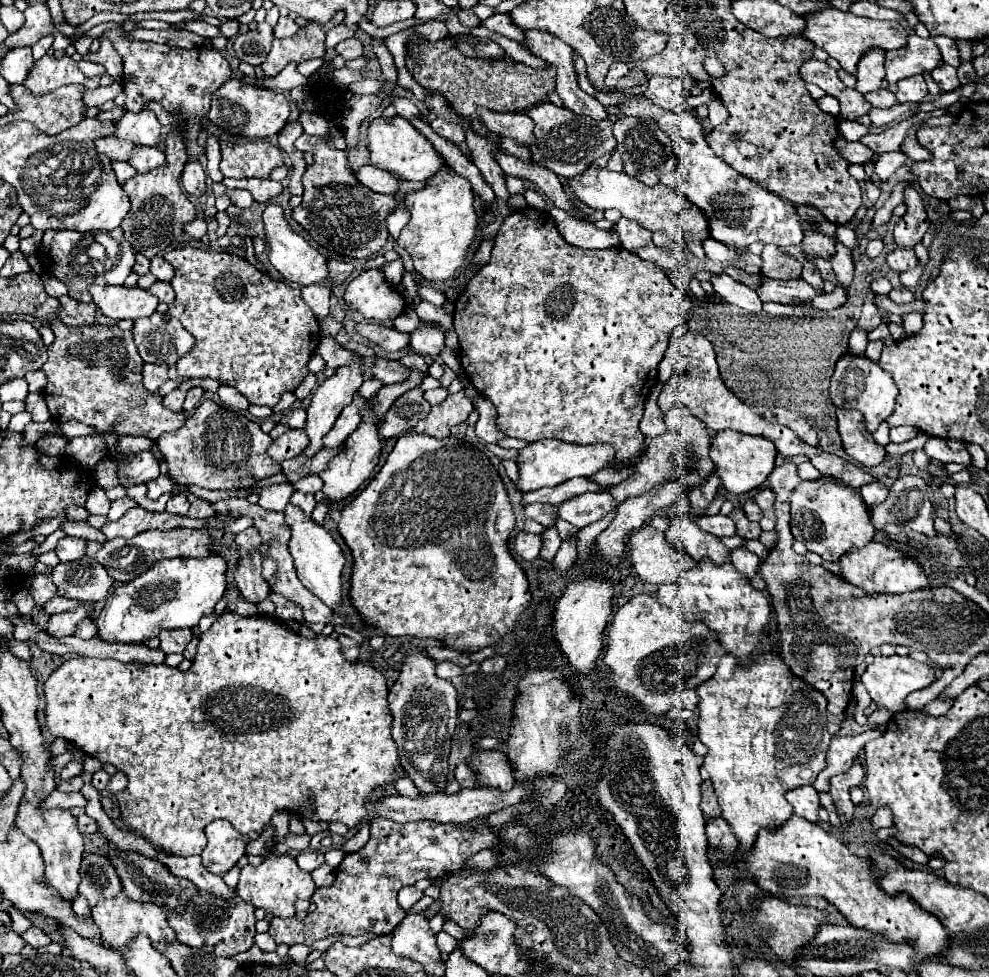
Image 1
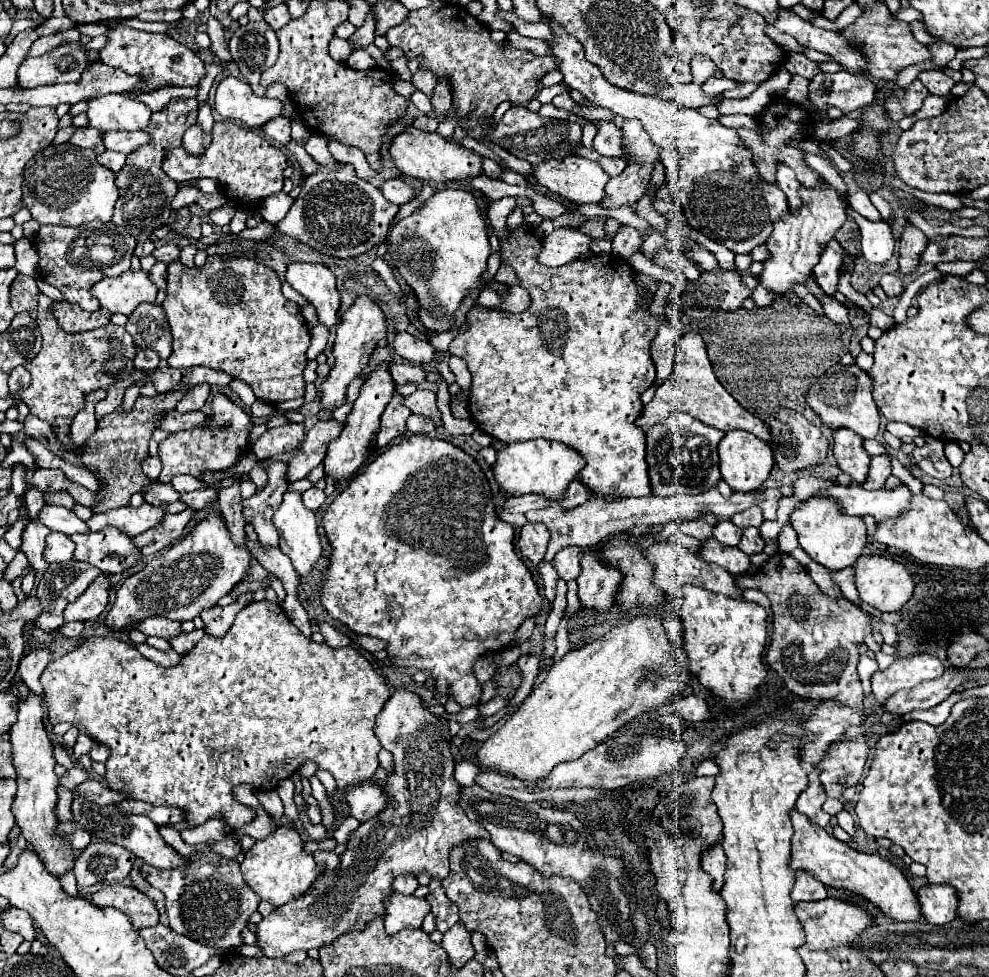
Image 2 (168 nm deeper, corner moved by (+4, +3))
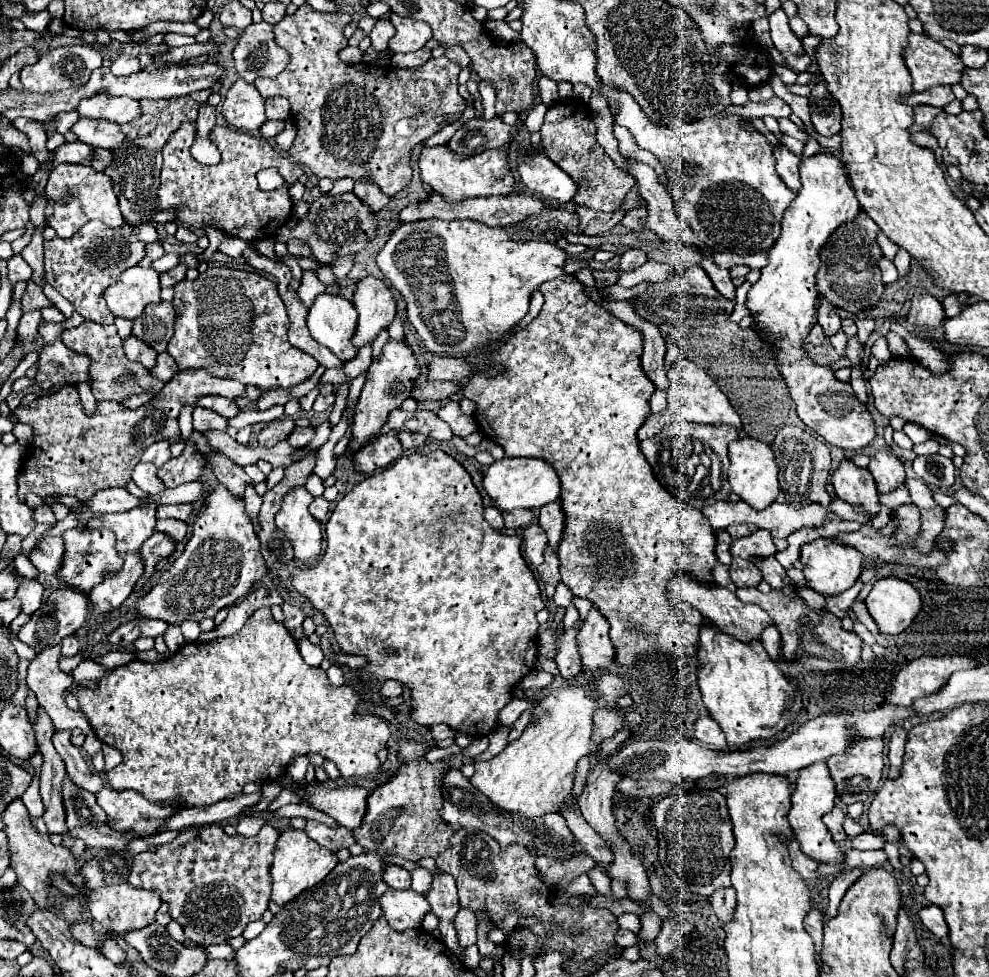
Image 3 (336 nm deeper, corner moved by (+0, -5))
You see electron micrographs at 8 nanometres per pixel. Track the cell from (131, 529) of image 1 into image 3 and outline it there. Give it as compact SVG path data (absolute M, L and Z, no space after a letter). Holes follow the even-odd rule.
M141 506L123 514L103 514L91 518L87 528L107 528L117 538L117 552L137 552L141 544L153 534L155 506Z

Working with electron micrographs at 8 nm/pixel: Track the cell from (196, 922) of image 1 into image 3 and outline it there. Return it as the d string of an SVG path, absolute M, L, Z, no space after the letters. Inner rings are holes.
M215 824L183 830L175 840L157 846L155 852L137 854L133 860L133 870L129 874L129 884L135 888L155 890L169 904L169 916L183 926L189 942L197 946L225 944L229 938L241 936L245 926L253 920L259 920L267 910L273 882L269 866L273 864L273 848L277 838L279 830L269 824L265 824L253 838L245 838L241 834L227 836L223 828Z

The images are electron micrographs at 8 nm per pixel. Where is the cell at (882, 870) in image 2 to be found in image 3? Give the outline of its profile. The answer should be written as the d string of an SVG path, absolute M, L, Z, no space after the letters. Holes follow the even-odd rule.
M815 762L813 766L805 766L805 770L801 770L797 774L797 788L795 794L791 796L791 812L787 814L791 828L795 830L795 836L801 844L801 850L811 856L817 862L823 864L843 864L845 854L839 850L839 846L833 842L827 826L823 824L823 814L829 812L835 806L835 786L833 786L833 778L829 774L829 768L825 762Z

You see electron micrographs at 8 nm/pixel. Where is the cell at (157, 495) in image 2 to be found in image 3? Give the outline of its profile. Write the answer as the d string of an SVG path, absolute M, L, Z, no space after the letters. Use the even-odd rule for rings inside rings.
M139 462L133 470L133 482L147 494L159 494L161 490L165 490L165 486L155 476L155 472L157 472L157 466L153 466L151 462Z

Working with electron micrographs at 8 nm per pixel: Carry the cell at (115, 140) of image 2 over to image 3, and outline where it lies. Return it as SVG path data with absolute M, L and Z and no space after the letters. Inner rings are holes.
M79 118L71 132L85 144L89 146L101 146L111 150L115 144L123 142L123 134L115 122L105 122L105 120L95 120L95 118Z

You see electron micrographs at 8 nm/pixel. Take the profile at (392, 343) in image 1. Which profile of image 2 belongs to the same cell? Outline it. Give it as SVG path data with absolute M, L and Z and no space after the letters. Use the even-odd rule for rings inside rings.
M397 332L391 348L395 354L399 354L401 358L409 360L409 362L421 362L421 364L429 364L435 360L435 352L431 348L431 344L427 340L419 340L415 336L411 336L409 332Z

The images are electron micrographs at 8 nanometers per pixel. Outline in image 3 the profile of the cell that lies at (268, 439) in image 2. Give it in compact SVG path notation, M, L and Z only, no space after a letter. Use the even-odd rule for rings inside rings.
M309 426L309 428L295 428L295 430L289 434L287 442L289 442L291 446L295 446L295 448L303 448L303 446L307 446L307 444L313 440L313 436L315 436L315 428L313 428L313 426Z

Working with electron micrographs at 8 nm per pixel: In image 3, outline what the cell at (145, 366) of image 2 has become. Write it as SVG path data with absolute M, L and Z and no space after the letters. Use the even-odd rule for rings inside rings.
M133 334L127 340L123 340L123 350L125 350L127 358L143 364L145 368L151 368L155 364L157 352L151 346L147 346L145 342L141 342L139 338L135 338Z

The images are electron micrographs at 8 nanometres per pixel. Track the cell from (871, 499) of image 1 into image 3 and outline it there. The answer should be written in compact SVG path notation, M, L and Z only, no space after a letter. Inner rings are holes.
M889 450L875 452L871 456L869 472L875 478L875 484L877 484L879 492L891 492L891 490L899 488L903 484L903 480L905 480L903 462Z

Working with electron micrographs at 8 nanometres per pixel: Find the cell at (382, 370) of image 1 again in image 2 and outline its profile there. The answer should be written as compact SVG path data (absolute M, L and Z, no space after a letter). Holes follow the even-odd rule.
M391 362L389 372L395 380L395 384L405 384L405 382L417 382L421 384L425 380L425 370L421 366L413 364L401 364L401 362Z

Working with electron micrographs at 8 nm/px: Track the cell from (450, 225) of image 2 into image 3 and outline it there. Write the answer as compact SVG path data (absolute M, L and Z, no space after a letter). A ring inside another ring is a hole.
M419 220L401 224L377 254L379 270L391 280L393 288L403 294L409 322L419 332L427 350L449 358L485 352L489 346L503 342L515 324L529 312L531 294L537 292L543 282L563 274L565 260L567 254L557 244L511 240L503 228L491 228L475 220Z

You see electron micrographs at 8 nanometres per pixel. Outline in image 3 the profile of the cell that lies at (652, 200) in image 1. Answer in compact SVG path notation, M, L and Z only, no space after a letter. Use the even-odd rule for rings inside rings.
M545 152L533 154L533 158L523 158L517 170L527 190L541 194L553 202L571 202L577 192L577 184L555 162L551 162Z

